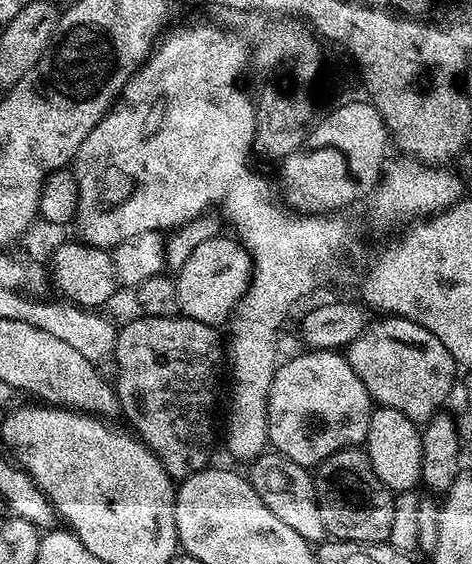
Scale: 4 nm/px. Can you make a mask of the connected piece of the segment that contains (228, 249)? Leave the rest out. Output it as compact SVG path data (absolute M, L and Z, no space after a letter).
M217 235L214 239L206 239L206 243L198 243L190 259L182 263L174 277L180 313L213 327L220 327L223 321L225 324L236 312L236 306L252 282L253 274L252 257L244 250L244 246L235 236L224 236Z

